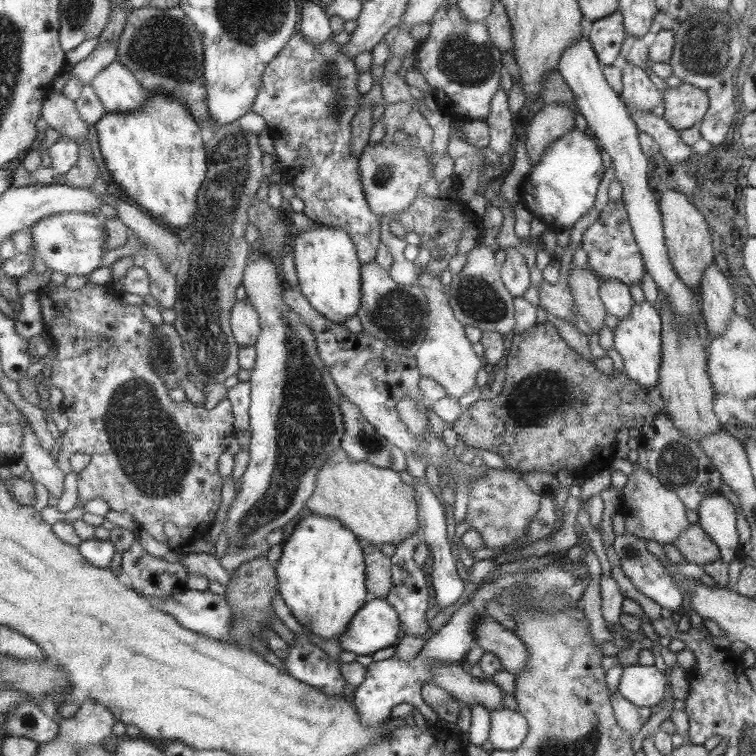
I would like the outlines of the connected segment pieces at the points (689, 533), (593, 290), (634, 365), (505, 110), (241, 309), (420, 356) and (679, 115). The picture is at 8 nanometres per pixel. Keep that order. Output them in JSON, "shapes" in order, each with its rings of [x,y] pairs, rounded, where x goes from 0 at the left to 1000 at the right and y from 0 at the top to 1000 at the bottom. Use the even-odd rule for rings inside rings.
{"shapes":[[[[925,693],[910,696],[910,701],[899,705],[897,714],[889,716],[888,720],[897,725],[897,730],[910,745],[933,747],[954,738],[948,720]]],[[[754,351],[754,360],[751,360],[754,388],[759,393],[765,413],[783,438],[796,437],[799,418],[802,418],[798,397],[794,397],[795,392],[791,392],[791,378],[794,373],[780,360],[780,354],[759,354]]],[[[853,398],[849,402],[840,402],[839,407],[833,410],[833,415],[825,423],[819,423],[815,437],[811,438],[811,460],[824,474],[824,493],[829,500],[845,507],[847,511],[857,513],[872,511],[873,487],[877,476],[876,437],[874,417],[868,413],[864,402]]],[[[660,114],[651,128],[648,146],[642,156],[649,183],[646,194],[660,206],[669,204],[677,196],[677,185],[680,185],[677,151],[672,142],[672,122]]],[[[327,397],[313,398],[306,415],[306,435],[317,460],[333,458],[343,450],[347,429],[341,413]]],[[[563,356],[553,360],[553,384],[561,388],[566,398],[569,431],[563,447],[549,468],[554,496],[571,500],[582,508],[593,524],[607,528],[614,524],[630,505],[630,492],[638,487],[640,476],[624,466],[624,454],[614,442],[614,431],[601,421],[594,402],[594,390],[582,376],[581,365],[571,365]]],[[[902,110],[899,114],[892,116],[881,116],[877,123],[877,135],[880,140],[877,155],[892,172],[897,173],[903,173],[914,167],[926,164],[933,155],[931,151],[937,146],[938,138],[934,120],[930,120],[926,115],[907,110]]]]}

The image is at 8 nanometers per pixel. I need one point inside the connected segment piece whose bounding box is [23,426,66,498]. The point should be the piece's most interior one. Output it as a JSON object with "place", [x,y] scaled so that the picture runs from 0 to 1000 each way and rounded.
{"place":[54,612]}

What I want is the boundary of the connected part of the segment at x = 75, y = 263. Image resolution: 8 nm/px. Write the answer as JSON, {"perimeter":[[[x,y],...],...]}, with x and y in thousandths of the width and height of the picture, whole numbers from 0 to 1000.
{"perimeter":[[[93,280],[62,286],[44,303],[50,339],[56,341],[63,354],[71,360],[81,360],[87,365],[119,365],[136,354],[140,320],[146,315],[143,299],[134,284],[124,282]]]}

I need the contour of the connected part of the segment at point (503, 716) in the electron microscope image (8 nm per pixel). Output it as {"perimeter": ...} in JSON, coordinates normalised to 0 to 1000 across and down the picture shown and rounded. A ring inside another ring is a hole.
{"perimeter":[[[667,934],[649,942],[647,980],[656,992],[680,995],[698,972],[697,952]]]}

